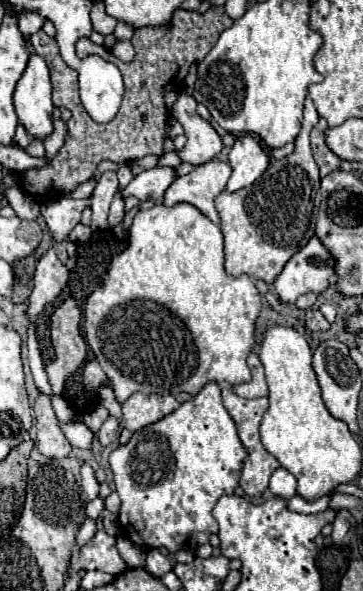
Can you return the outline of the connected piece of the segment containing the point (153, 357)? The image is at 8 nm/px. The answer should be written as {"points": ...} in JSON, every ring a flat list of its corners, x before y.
{"points":[[176,204,176,206,154,206,150,210,140,210,134,216,134,222,130,226,130,238,128,238,128,246,126,250,122,250,118,256,112,258,110,268,104,276,104,280,100,282,100,286,88,296,86,306,84,306,84,338,90,344,92,352,96,354,96,360,100,362,102,370,106,372,116,400,124,402,130,394,134,392,144,392,144,394,180,394,180,392,190,392,190,394,198,394,204,384,208,382,228,382,228,384,240,384,240,382,248,382,250,380,250,370,246,366,246,358,254,346,254,322,258,318,260,312,260,294,254,286,254,282,250,280,248,274,240,274,240,276,228,276,224,270,224,238,222,232,216,224,212,224,198,208,194,208,192,204]]}

